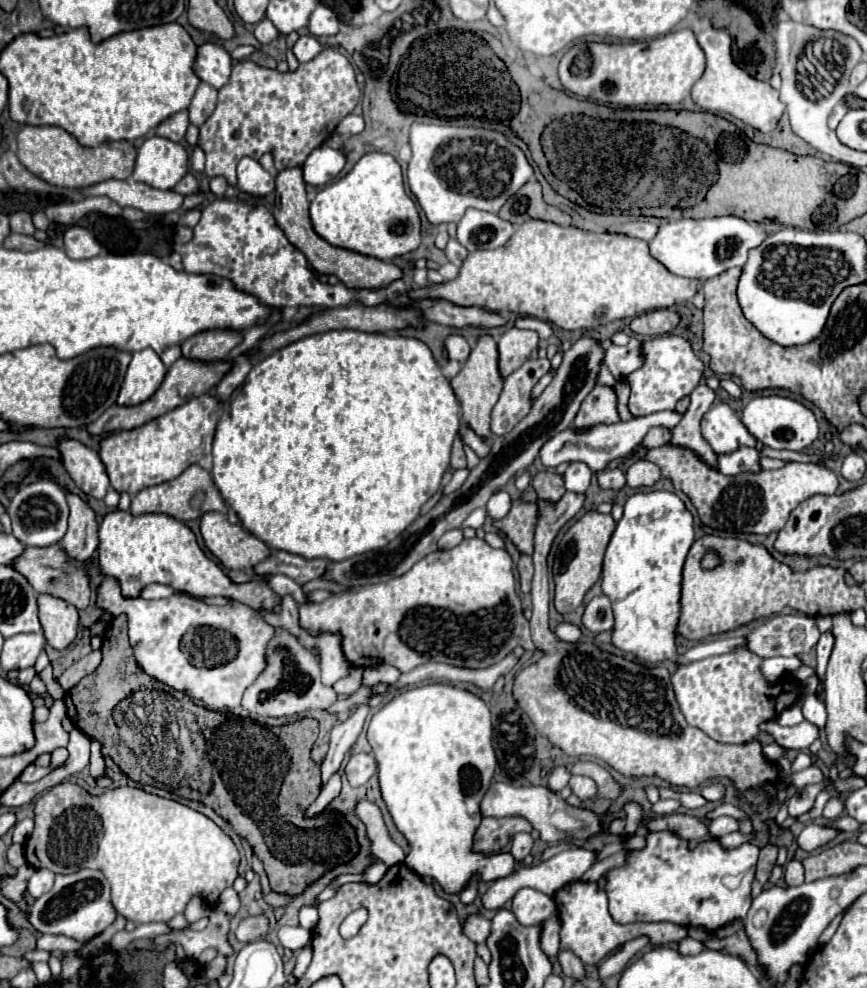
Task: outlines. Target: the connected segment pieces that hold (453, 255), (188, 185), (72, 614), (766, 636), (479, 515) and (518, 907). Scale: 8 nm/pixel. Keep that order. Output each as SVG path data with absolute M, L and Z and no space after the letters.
M449 239L447 247L445 247L445 255L447 255L447 259L451 263L455 263L459 267L465 261L465 257L467 257L467 249L457 239Z
M187 173L175 187L173 187L175 193L181 193L181 195L189 195L193 191L197 191L197 179L193 173Z
M39 595L39 619L53 649L65 651L75 641L79 631L79 611L75 605L53 595Z
M775 615L747 635L749 649L759 657L791 657L807 653L817 645L821 631L815 617L809 615Z
M477 509L477 511L473 511L465 521L463 521L463 529L465 527L473 527L473 529L479 529L481 525L483 525L483 521L485 521L485 509Z
M531 887L519 889L513 897L513 915L517 917L517 921L521 925L537 925L543 923L549 917L557 915L557 907L555 907L555 897L545 895L541 891L535 891Z

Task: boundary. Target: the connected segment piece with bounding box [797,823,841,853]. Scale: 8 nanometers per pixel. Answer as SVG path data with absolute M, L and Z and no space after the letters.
M811 823L811 825L807 825L807 827L801 831L797 843L799 843L801 849L805 849L805 851L811 853L811 851L815 851L817 847L823 847L825 843L829 843L831 839L835 839L839 833L841 833L841 831L835 829L835 827L823 827L823 825Z

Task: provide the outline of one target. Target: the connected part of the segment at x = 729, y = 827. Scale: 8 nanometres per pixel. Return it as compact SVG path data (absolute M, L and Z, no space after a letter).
M721 816L711 821L709 829L712 836L720 837L725 834L738 831L739 826L736 819L733 819L730 816Z

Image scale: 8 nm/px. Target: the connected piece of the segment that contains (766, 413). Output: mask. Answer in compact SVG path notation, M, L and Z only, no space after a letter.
M771 395L771 397L755 397L749 401L749 405L743 409L743 425L749 429L749 433L763 445L771 449L791 449L791 451L803 451L807 449L819 433L815 415L801 403Z

